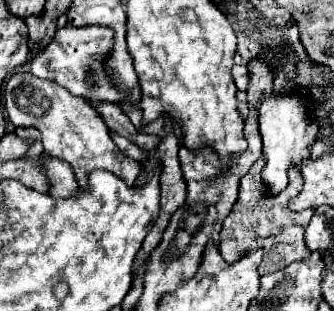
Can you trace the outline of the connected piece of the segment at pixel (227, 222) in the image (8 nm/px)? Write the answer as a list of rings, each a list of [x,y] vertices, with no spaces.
[[[262,159],[248,171],[246,177],[242,177],[238,201],[236,201],[234,209],[230,211],[230,215],[222,223],[220,255],[226,261],[230,261],[230,265],[232,265],[244,253],[250,253],[250,251],[256,251],[256,249],[264,249],[266,257],[260,263],[260,275],[268,275],[272,271],[280,271],[280,269],[288,267],[294,261],[306,259],[312,253],[306,247],[306,243],[304,243],[304,231],[306,231],[314,211],[292,213],[288,209],[288,201],[292,197],[296,197],[300,193],[300,189],[302,189],[302,175],[300,175],[300,171],[290,169],[290,183],[278,197],[266,197],[262,193],[264,183],[260,179],[260,173],[262,173]]]

